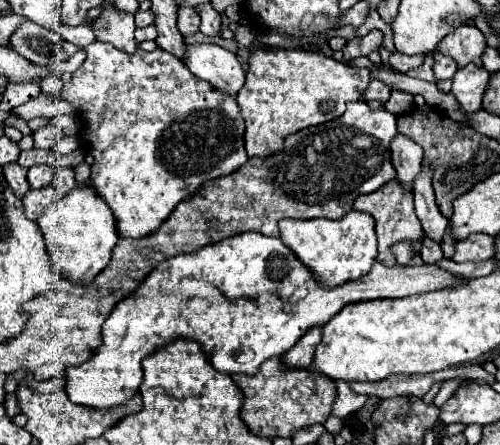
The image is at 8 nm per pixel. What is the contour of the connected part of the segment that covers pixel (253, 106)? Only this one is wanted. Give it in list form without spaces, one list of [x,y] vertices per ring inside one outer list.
[[[256,50],[250,56],[246,82],[236,96],[246,122],[244,142],[250,158],[280,152],[284,138],[302,128],[324,124],[344,114],[348,102],[360,102],[370,84],[370,70],[342,64],[310,50]]]

